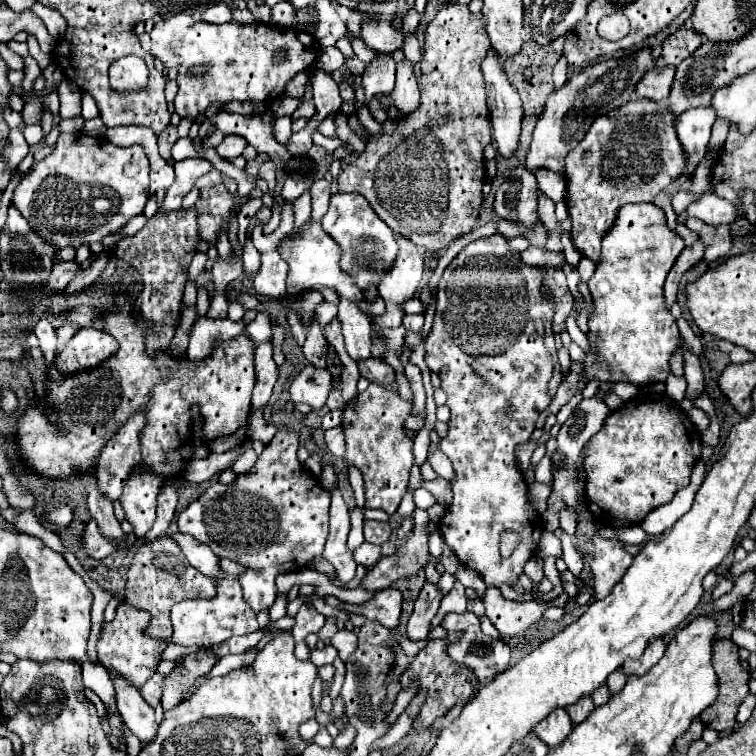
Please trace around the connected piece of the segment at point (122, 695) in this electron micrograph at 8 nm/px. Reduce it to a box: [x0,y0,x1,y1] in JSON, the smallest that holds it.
[112,674,158,742]

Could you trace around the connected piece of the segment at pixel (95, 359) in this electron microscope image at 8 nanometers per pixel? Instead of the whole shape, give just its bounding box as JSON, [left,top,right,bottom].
[56,328,118,376]

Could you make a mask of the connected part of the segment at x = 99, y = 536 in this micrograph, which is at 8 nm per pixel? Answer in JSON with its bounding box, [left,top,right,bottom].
[82,520,138,560]

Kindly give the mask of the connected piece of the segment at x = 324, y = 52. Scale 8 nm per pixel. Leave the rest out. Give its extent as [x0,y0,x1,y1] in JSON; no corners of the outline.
[320,46,344,72]

